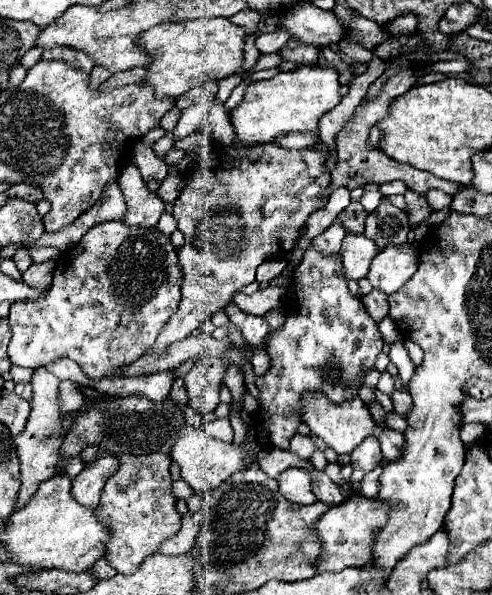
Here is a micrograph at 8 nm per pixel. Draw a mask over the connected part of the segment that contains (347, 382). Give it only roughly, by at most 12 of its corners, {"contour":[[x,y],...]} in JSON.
{"contour":[[309,243],[255,377],[259,443],[289,451],[301,397],[357,397],[383,349],[339,255]]}

